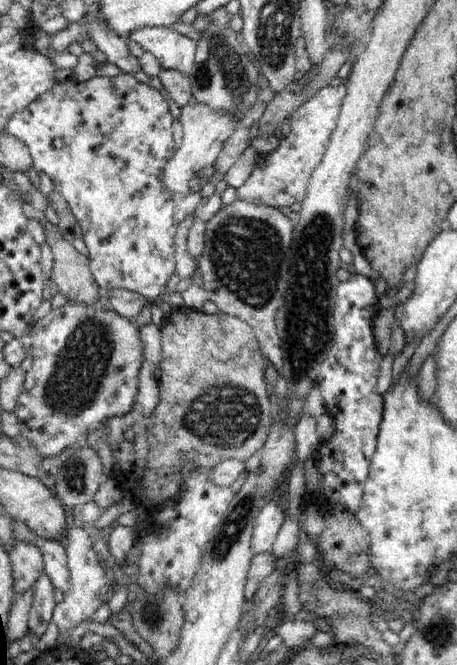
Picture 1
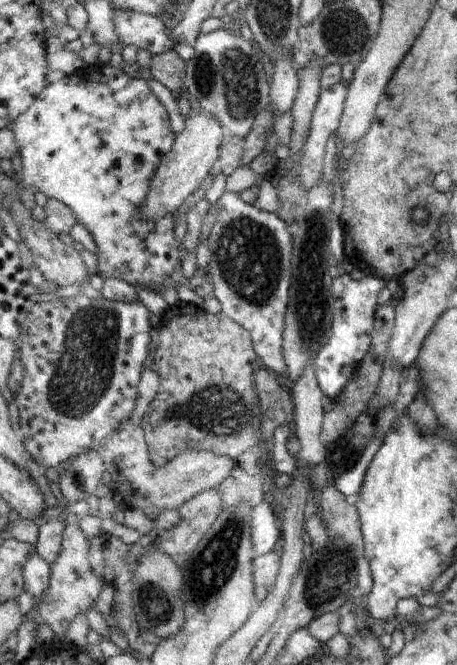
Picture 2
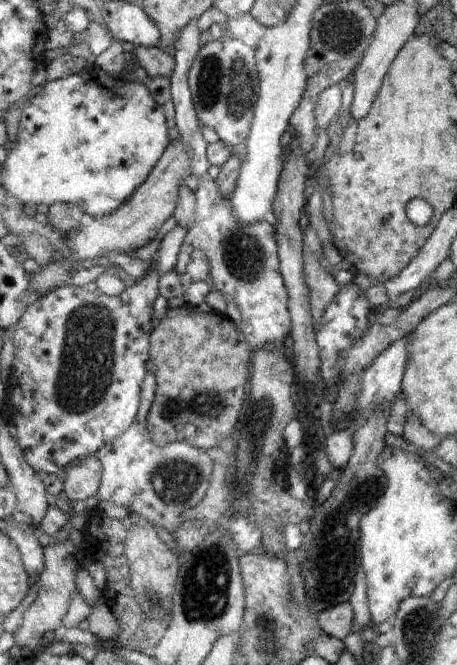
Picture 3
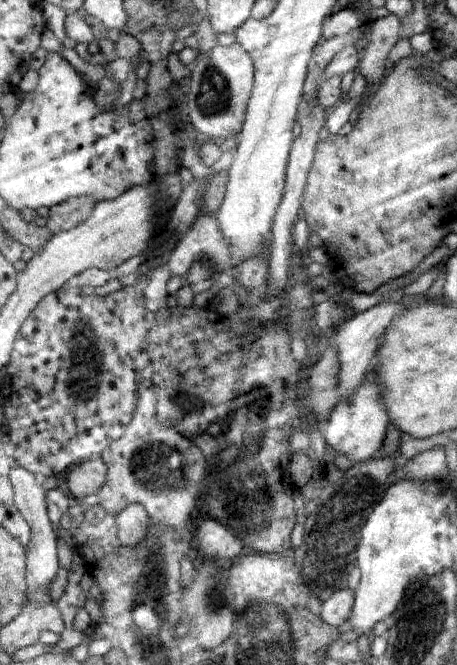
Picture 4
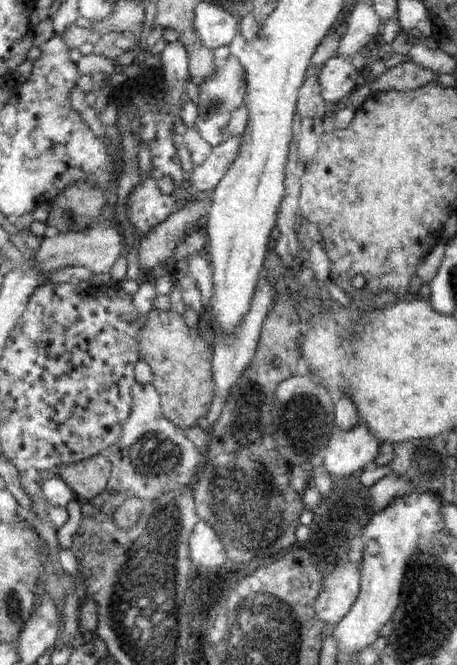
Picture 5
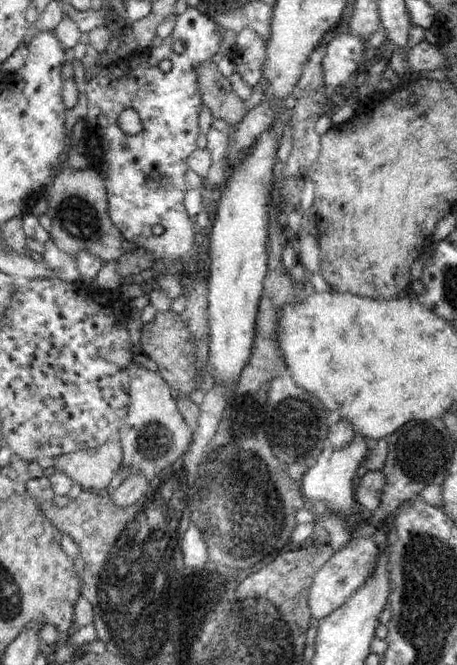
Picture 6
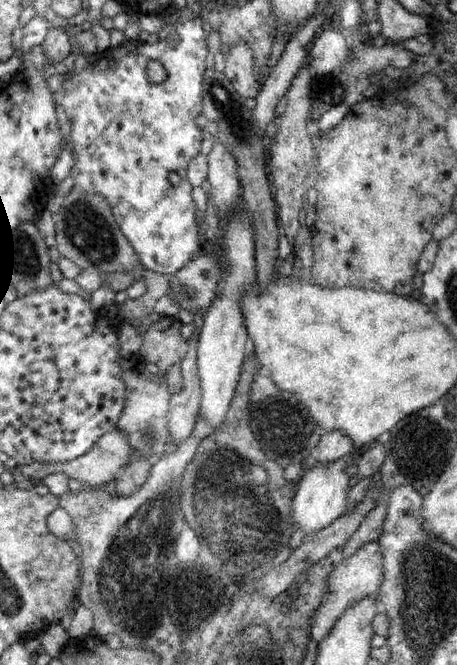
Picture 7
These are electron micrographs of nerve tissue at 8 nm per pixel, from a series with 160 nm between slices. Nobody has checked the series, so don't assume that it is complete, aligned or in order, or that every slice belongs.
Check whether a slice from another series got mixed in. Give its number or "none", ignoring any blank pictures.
none

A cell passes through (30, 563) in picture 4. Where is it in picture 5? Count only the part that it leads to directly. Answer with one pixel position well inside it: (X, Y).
(42, 634)

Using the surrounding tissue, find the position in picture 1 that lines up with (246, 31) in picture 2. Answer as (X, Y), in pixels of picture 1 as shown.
(245, 36)

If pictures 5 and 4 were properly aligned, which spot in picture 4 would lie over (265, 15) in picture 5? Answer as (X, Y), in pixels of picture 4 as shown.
(266, 10)

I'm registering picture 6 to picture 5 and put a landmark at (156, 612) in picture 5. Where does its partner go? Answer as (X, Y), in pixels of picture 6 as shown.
(150, 613)

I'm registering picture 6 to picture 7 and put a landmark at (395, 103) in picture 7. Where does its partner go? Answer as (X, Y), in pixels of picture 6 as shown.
(398, 105)

